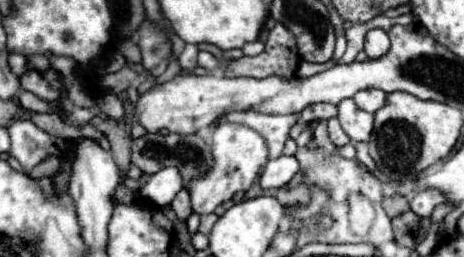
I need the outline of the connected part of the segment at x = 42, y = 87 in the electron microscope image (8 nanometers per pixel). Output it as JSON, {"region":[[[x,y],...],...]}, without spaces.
{"region":[[[29,71],[29,73],[21,75],[21,87],[23,87],[25,91],[35,93],[39,99],[45,99],[45,101],[51,101],[51,103],[55,103],[55,101],[61,99],[59,89],[53,89],[53,87],[45,81],[45,77],[41,77],[39,71]]]}

